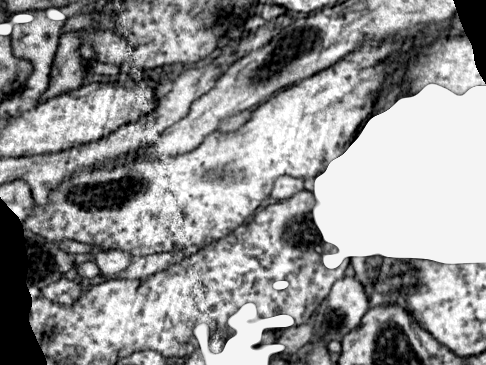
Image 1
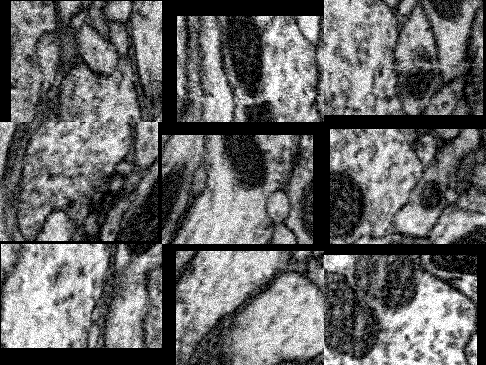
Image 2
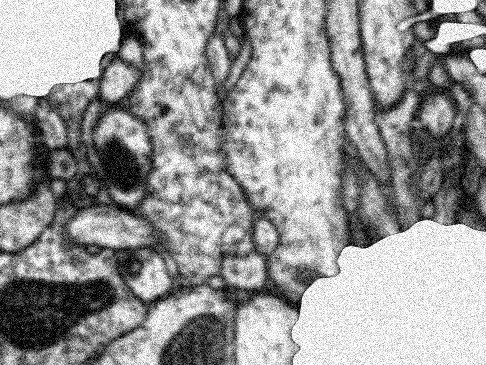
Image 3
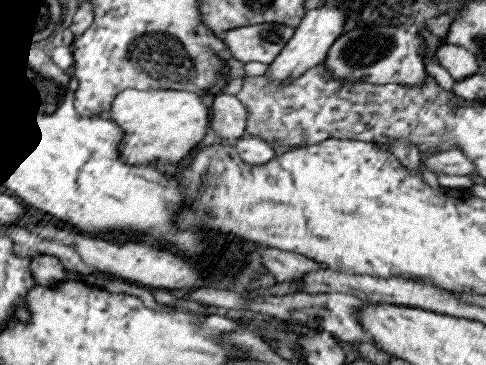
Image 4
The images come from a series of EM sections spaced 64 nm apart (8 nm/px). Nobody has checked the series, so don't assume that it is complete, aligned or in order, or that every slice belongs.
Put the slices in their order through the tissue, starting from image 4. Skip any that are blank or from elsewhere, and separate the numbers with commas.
4, 3, 1, 2

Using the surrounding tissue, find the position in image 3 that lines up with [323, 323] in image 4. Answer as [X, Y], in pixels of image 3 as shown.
[406, 128]

